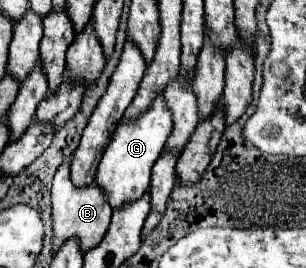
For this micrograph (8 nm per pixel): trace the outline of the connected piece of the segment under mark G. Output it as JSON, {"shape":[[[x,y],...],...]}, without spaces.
{"shape":[[[156,95],[152,105],[130,121],[120,121],[112,133],[108,147],[102,153],[96,183],[104,185],[104,193],[108,193],[108,201],[112,207],[120,207],[132,199],[138,199],[150,185],[150,169],[160,157],[166,139],[172,133],[172,113],[166,105],[164,95]]]}

